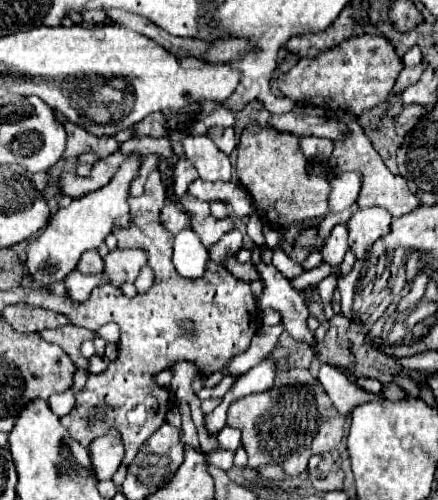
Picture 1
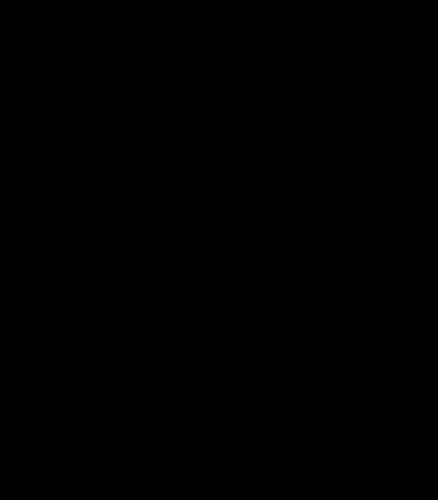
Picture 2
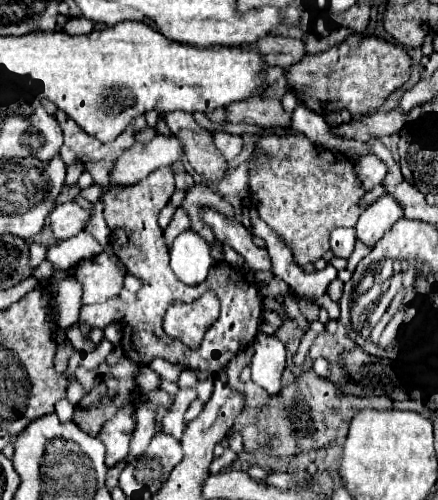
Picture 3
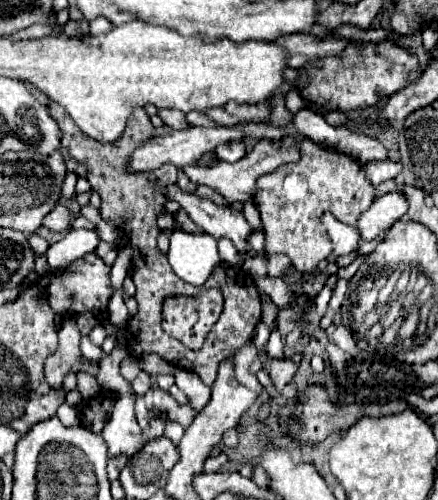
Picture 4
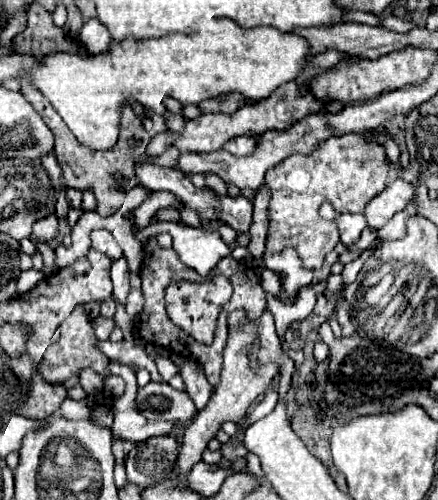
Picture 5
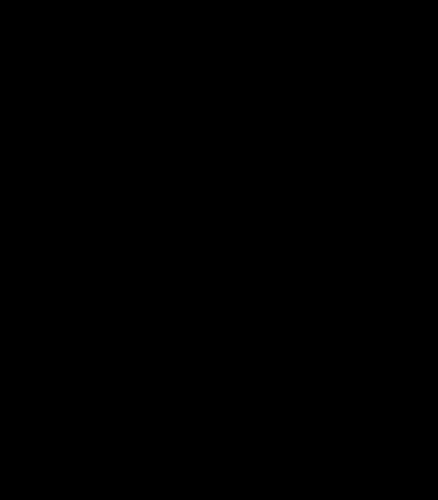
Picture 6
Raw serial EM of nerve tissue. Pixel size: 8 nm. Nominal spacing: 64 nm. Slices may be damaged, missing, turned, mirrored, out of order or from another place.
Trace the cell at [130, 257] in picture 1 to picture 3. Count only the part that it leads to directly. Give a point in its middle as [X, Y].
[101, 282]

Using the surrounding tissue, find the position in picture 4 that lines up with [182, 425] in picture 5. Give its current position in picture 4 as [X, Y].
[177, 434]

